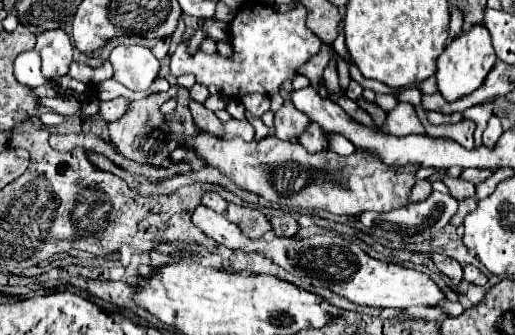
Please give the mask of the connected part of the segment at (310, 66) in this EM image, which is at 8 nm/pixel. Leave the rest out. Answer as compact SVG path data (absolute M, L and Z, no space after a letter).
M322 44L322 48L320 48L320 52L308 62L308 64L304 64L302 68L298 69L298 74L305 75L309 78L310 82L314 84L314 88L316 90L320 90L320 78L322 78L322 72L324 72L324 68L326 68L326 64L330 62L330 58L334 53L334 49L327 44Z

